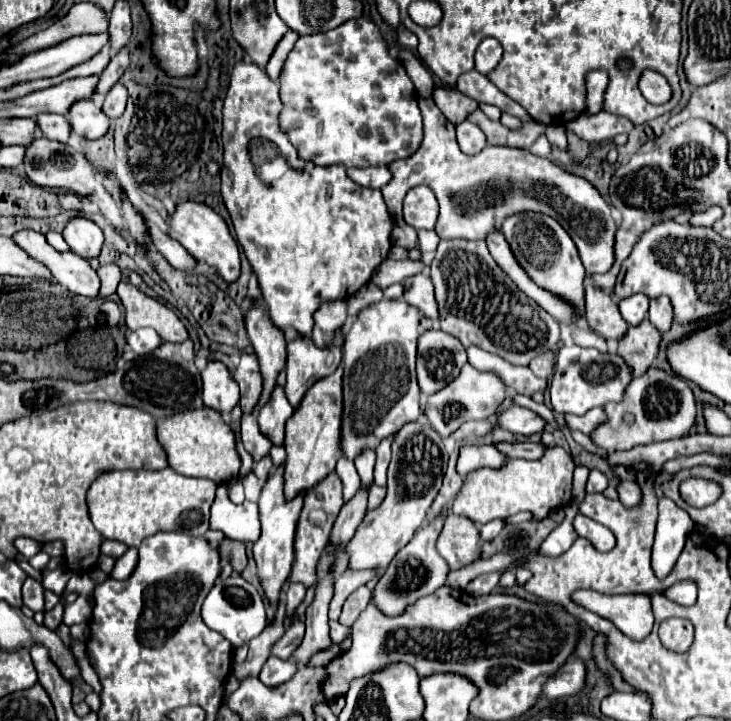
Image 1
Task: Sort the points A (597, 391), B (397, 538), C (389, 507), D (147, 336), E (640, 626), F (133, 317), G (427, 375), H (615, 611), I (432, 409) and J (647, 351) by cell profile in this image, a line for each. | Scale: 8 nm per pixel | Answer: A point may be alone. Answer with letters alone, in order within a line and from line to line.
A
B C
D
E H
F
G
I
J

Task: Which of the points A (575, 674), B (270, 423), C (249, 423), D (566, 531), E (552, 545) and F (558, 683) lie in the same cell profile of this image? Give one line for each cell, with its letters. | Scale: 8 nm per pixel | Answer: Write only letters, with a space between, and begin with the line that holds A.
A F
B
C
D E

